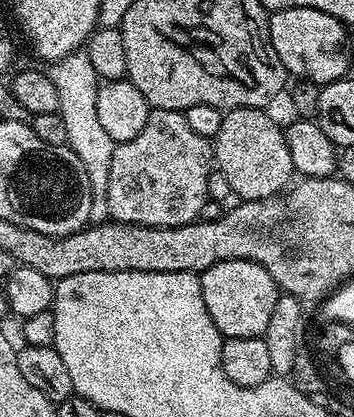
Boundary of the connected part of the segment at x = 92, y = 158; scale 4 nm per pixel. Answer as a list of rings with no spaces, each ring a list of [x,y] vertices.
[[[79,49],[75,53],[52,63],[48,75],[55,88],[59,91],[58,114],[66,125],[66,145],[75,152],[83,163],[87,172],[88,183],[91,184],[91,209],[88,213],[92,225],[110,221],[110,208],[107,203],[107,181],[111,168],[111,156],[114,154],[116,142],[101,127],[99,116],[96,115],[96,97],[99,79],[95,68],[87,58],[85,50]]]

